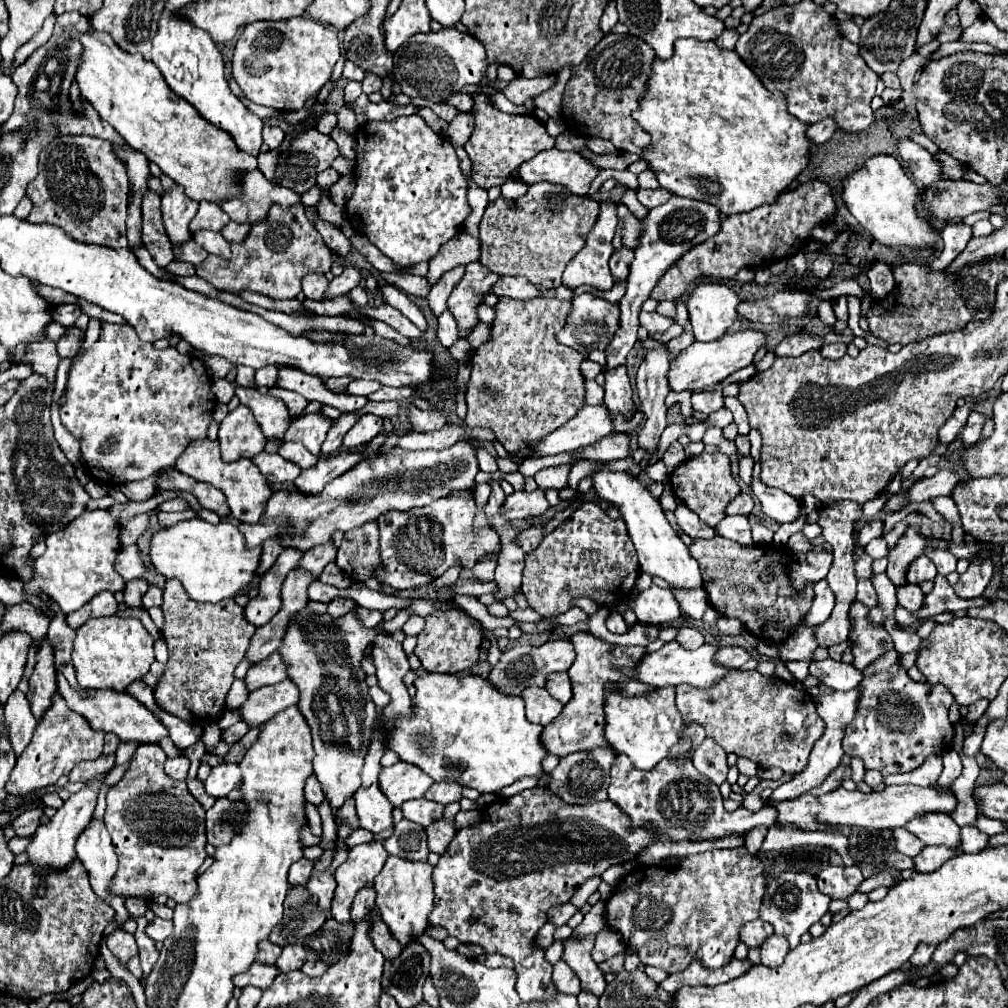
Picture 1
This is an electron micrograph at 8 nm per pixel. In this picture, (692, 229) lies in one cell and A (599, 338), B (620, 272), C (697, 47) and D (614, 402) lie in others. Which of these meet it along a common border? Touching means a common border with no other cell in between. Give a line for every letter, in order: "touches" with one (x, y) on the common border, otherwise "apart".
A: touches (617, 329)
B: touches (630, 264)
C: touches (700, 200)
D: touches (615, 367)

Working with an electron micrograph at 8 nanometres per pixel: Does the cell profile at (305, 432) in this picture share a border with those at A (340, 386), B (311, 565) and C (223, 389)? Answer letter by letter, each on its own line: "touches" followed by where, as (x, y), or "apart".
A: apart
B: apart
C: apart

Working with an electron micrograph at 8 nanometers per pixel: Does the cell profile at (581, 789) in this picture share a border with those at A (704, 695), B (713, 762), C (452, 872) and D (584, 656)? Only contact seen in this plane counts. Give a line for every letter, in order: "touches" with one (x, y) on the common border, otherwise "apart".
A: apart
B: apart
C: touches (571, 803)
D: touches (586, 750)

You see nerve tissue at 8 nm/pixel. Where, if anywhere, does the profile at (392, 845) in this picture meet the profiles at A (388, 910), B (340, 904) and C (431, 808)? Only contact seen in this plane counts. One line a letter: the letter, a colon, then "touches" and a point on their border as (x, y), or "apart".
A: touches (407, 859)
B: touches (385, 848)
C: touches (414, 822)

